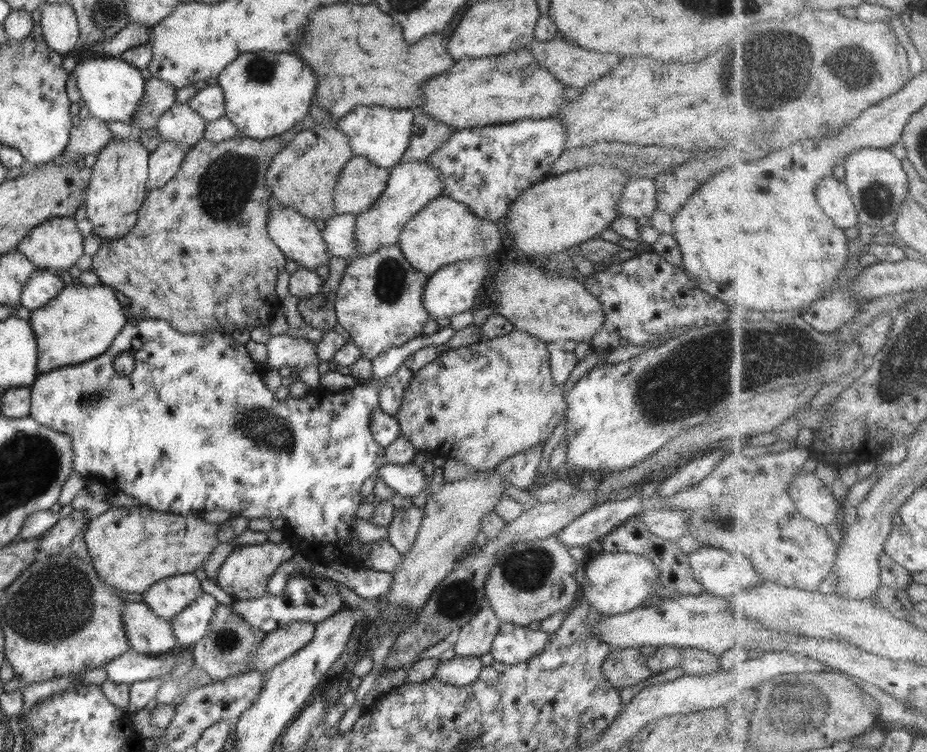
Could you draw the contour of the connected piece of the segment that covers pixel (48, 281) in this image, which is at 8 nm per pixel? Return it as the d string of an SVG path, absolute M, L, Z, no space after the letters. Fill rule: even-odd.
M34 269L22 289L19 303L33 311L48 304L65 287L58 272L49 269Z

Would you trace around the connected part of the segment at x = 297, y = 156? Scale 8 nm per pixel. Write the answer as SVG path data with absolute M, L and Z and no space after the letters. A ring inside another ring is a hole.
M315 123L308 130L302 130L273 156L266 171L266 182L271 188L272 202L295 208L306 218L321 218L325 222L335 214L333 190L339 172L354 158L350 138L335 123Z

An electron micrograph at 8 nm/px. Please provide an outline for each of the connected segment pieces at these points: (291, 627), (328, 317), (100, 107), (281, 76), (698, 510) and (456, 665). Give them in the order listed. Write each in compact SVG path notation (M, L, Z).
M293 622L266 634L256 649L251 670L266 672L306 646L315 633L316 622Z
M333 256L328 261L329 275L321 291L314 297L302 298L297 305L305 324L313 326L323 333L333 330L338 322L335 303L340 281L347 262L340 256Z
M96 57L77 62L71 74L76 77L76 88L92 117L106 122L130 123L142 104L145 79L139 68L120 57Z
M254 51L242 53L217 76L224 93L224 115L238 129L240 136L269 139L286 131L309 116L316 76L294 53Z
M795 446L794 448L780 452L777 454L765 455L760 451L757 452L736 452L733 451L729 454L726 454L725 459L720 460L715 470L709 474L707 478L704 478L702 482L698 482L698 484L694 484L694 486L690 486L690 488L684 488L681 492L678 492L676 496L670 496L670 498L658 498L658 496L643 496L641 494L630 496L627 500L613 500L606 501L601 505L594 506L594 508L587 510L584 512L579 518L576 518L571 524L568 524L566 528L564 528L560 533L558 533L557 537L564 543L567 544L570 548L573 546L579 547L588 547L590 542L594 542L594 540L598 540L600 536L605 537L610 532L613 532L616 528L619 528L622 524L627 523L630 519L639 517L641 513L643 513L646 509L660 509L660 508L671 508L672 510L683 510L686 517L688 517L688 535L694 536L702 542L703 547L712 547L712 548L720 548L726 551L728 554L734 554L736 556L747 556L750 560L753 560L753 563L756 565L758 572L761 572L761 575L764 578L767 578L768 581L774 581L775 583L780 583L781 585L785 585L786 587L800 588L808 591L821 591L822 584L825 583L825 580L829 578L833 572L835 572L835 568L837 566L837 560L839 559L839 551L840 548L835 538L830 535L829 528L826 526L822 526L822 524L818 524L818 522L814 522L809 517L804 516L804 514L800 513L800 509L798 505L795 503L794 497L790 495L790 486L792 486L792 482L794 482L794 478L798 476L798 473L804 472L804 466L806 466L806 462L808 462L808 458L813 457L813 454L809 447L799 447Z
M456 655L452 659L440 661L435 676L461 687L472 684L482 672L482 667L480 657Z

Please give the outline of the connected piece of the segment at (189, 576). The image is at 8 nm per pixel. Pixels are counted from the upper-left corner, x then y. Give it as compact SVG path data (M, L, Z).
M194 571L159 580L142 593L142 603L152 608L160 618L172 620L181 610L202 595L200 580Z

